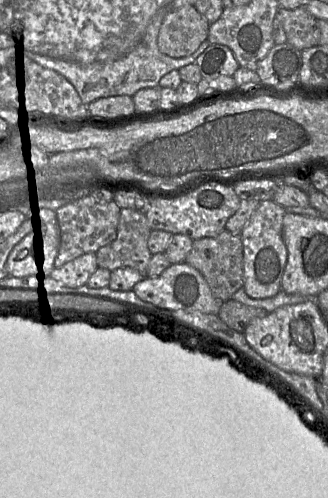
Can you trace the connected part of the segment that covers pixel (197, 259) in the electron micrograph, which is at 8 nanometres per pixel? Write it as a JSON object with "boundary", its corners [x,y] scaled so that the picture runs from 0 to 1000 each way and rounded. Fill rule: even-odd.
{"boundary":[[[692,460],[659,476],[598,480],[567,514],[567,528],[598,538],[628,560],[649,592],[680,606],[704,600],[741,576],[741,492],[732,472],[707,472]]]}

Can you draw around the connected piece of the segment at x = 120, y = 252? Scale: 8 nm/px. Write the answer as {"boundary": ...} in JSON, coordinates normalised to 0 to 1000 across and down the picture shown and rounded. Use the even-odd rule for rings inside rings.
{"boundary":[[[369,420],[354,480],[290,506],[299,538],[399,536],[445,554],[466,512],[451,498],[460,464],[445,428]]]}

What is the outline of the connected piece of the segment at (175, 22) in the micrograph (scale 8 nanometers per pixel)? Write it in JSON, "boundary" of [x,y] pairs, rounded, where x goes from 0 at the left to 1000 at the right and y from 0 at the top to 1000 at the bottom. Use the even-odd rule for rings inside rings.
{"boundary":[[[564,10],[500,36],[485,60],[485,100],[524,116],[588,108],[631,80],[640,46],[591,10]]]}

